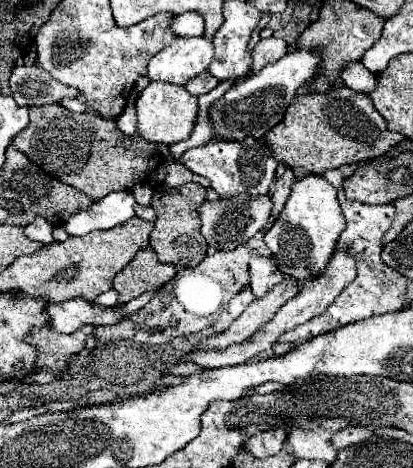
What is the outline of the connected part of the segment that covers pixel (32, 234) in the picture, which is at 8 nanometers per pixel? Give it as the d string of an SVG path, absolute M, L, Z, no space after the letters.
M42 217L34 219L34 223L30 223L24 231L26 231L26 237L30 237L32 241L40 241L44 245L50 245L54 241L52 239L52 225Z

